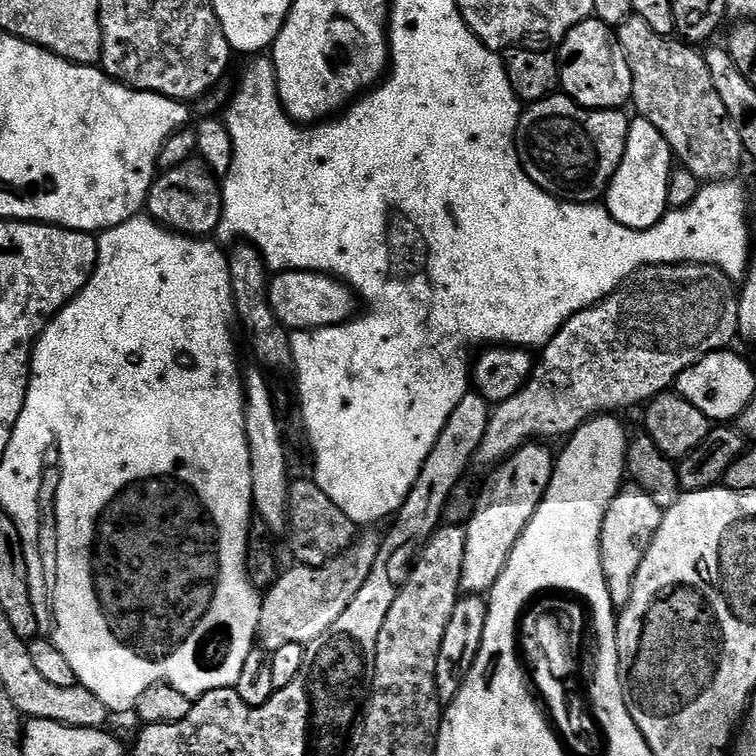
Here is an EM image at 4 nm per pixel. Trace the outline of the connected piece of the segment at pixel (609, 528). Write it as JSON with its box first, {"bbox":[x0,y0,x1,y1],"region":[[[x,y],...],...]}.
{"bbox":[600,486,665,609],"region":[[[635,486],[621,487],[616,497],[610,502],[610,506],[606,510],[606,518],[602,518],[600,561],[602,562],[602,574],[606,578],[606,590],[610,590],[613,608],[622,609],[630,600],[630,590],[634,590],[634,578],[638,574],[638,566],[642,566],[642,558],[646,556],[646,550],[650,546],[654,534],[658,534],[658,526],[662,526],[664,513],[665,509],[660,508],[658,502],[654,502],[654,498],[650,498],[650,494],[646,494],[646,490]]]}

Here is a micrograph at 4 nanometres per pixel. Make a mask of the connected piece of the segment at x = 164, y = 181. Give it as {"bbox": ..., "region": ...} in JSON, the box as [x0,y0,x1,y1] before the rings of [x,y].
{"bbox":[146,162,223,238],"region":[[[189,162],[157,175],[152,182],[152,189],[148,191],[146,212],[156,223],[164,225],[171,232],[193,238],[208,238],[220,225],[223,205],[221,181],[203,163]]]}

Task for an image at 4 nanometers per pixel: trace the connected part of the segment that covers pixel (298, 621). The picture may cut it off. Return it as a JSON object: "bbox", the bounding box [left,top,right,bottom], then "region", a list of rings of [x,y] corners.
{"bbox":[259,530,381,653],"region":[[[364,530],[345,552],[327,560],[321,568],[292,566],[289,572],[288,569],[281,571],[272,587],[262,596],[259,643],[274,653],[291,644],[307,646],[330,630],[330,626],[338,622],[338,614],[342,614],[342,610],[350,606],[354,594],[362,590],[362,582],[370,578],[381,539],[381,533],[376,533],[376,530]]]}

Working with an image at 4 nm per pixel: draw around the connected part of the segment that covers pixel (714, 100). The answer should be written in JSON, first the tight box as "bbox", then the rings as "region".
{"bbox":[618,15,746,182],"region":[[[631,15],[618,26],[620,45],[628,59],[630,74],[632,75],[631,103],[641,117],[650,121],[656,129],[666,138],[672,147],[673,157],[680,160],[683,169],[694,174],[702,182],[715,182],[717,180],[731,180],[737,175],[740,168],[740,159],[745,159],[746,153],[742,146],[742,138],[738,135],[738,126],[726,112],[726,105],[714,90],[714,81],[710,78],[710,70],[706,66],[703,55],[693,45],[672,36],[654,34],[642,18]]]}

